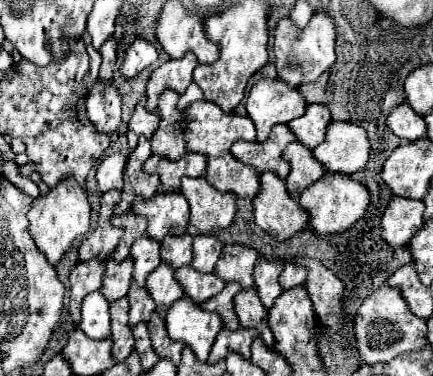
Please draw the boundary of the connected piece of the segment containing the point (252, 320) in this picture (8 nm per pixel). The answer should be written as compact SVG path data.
M255 288L241 290L233 298L233 304L235 304L235 314L239 318L239 326L259 330L263 344L267 348L273 348L275 338L273 338L273 332L269 330L269 324L267 324L267 310L261 306Z

